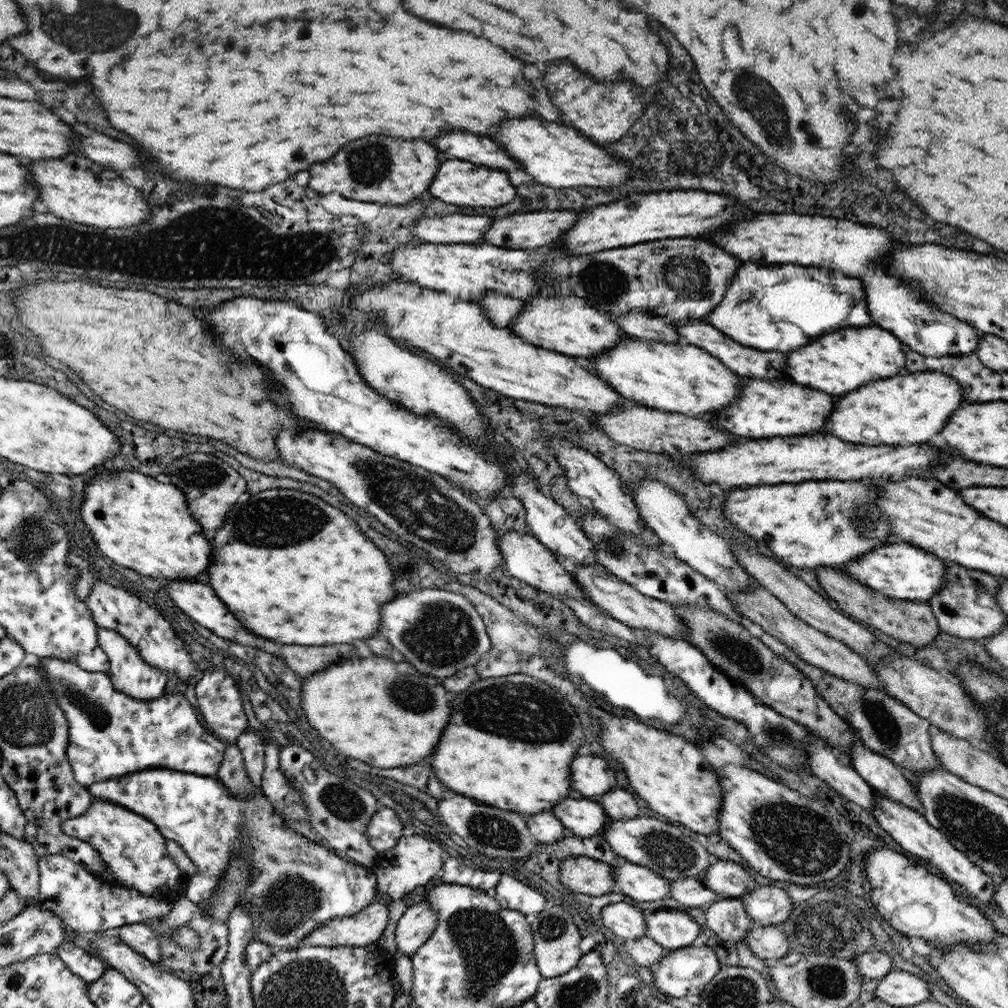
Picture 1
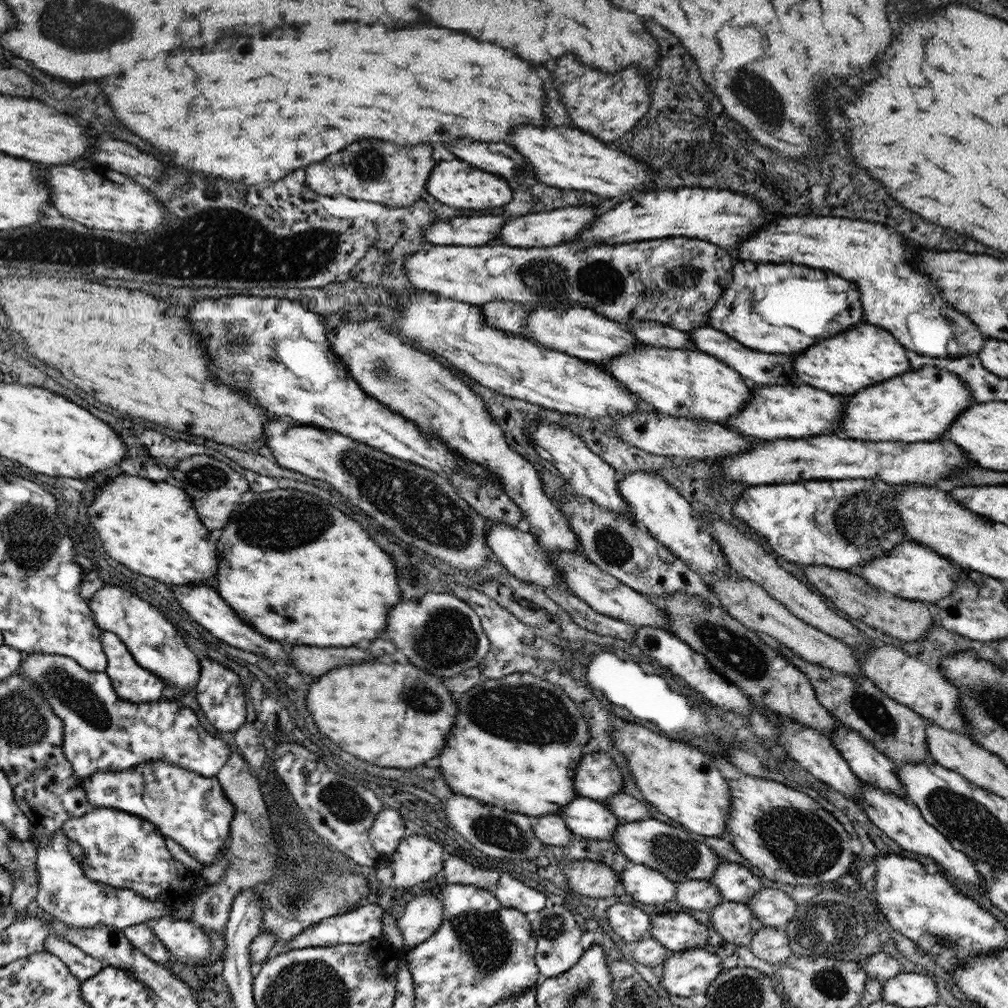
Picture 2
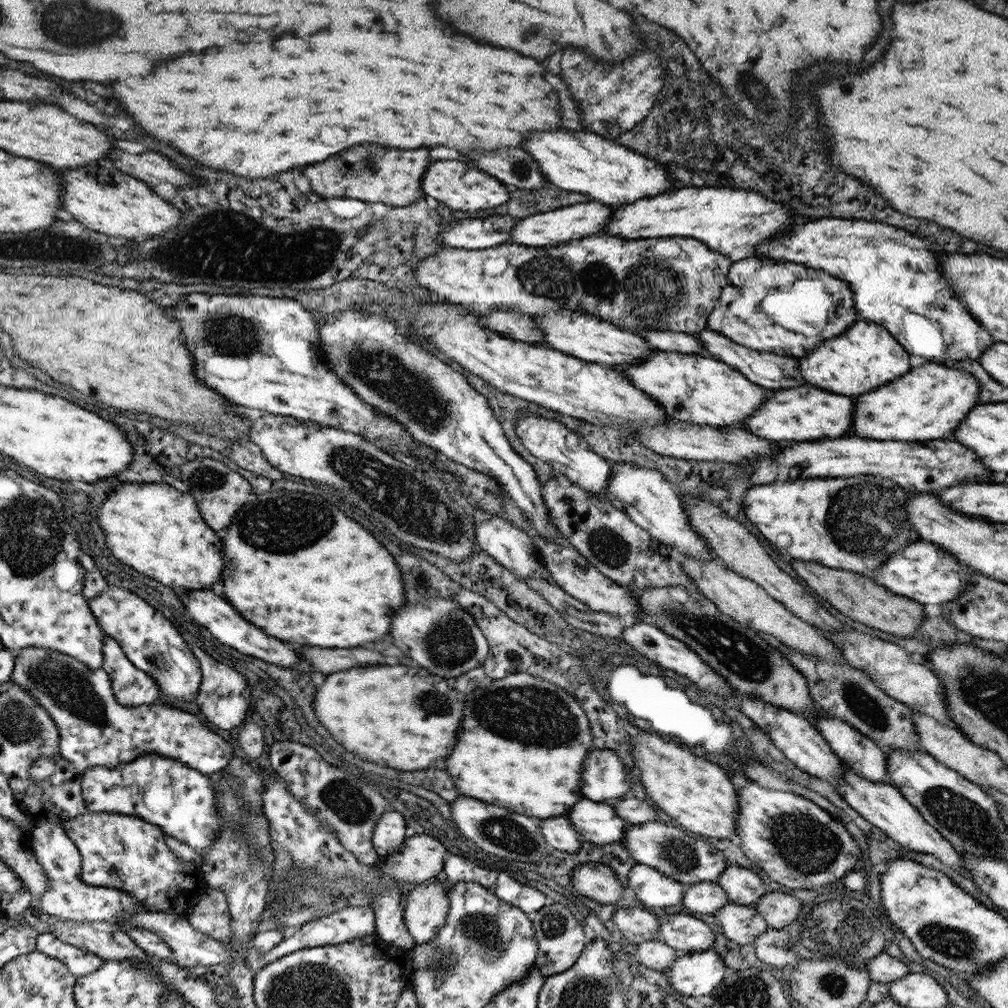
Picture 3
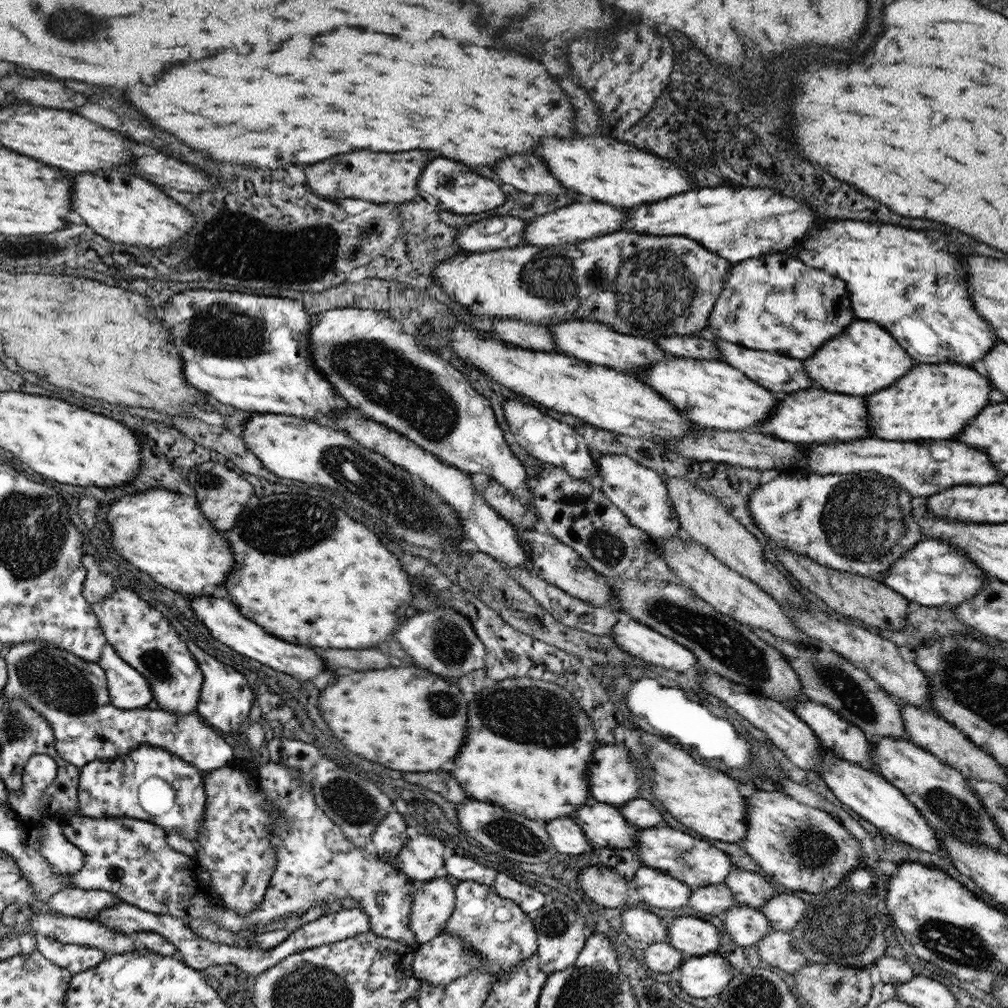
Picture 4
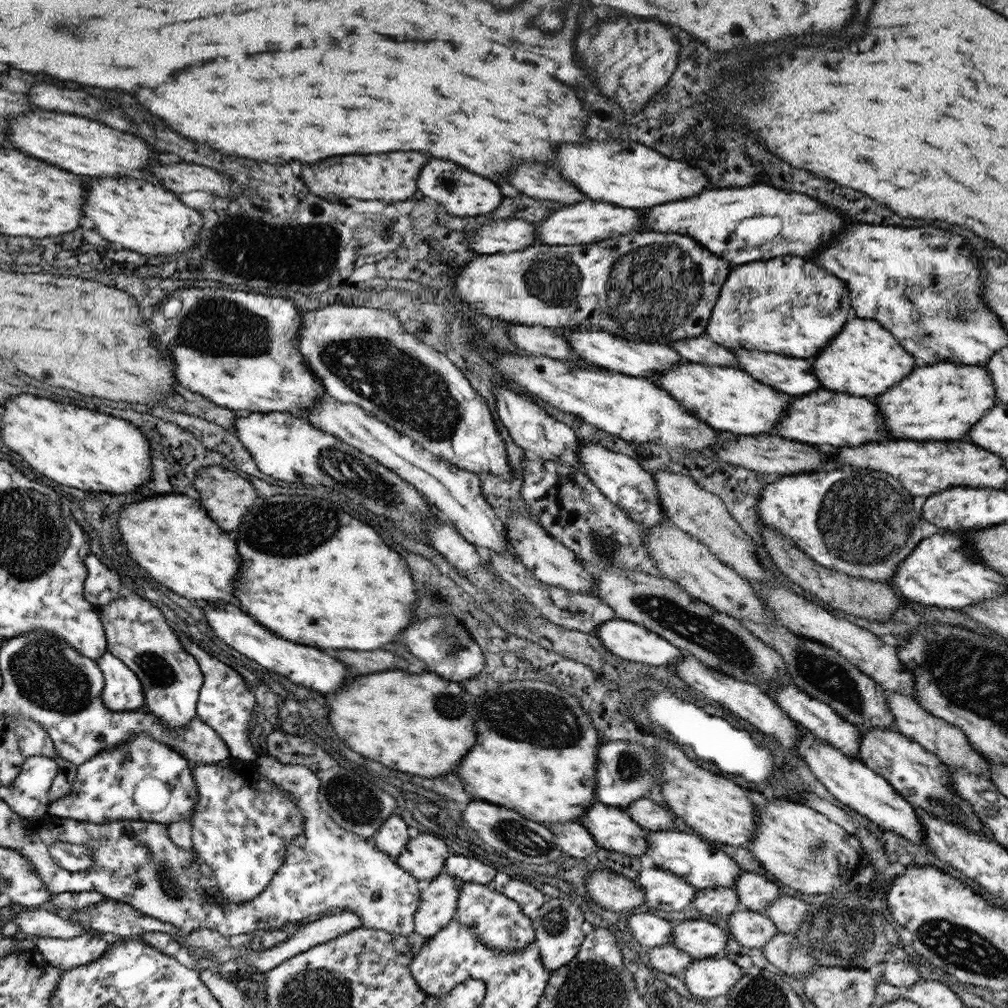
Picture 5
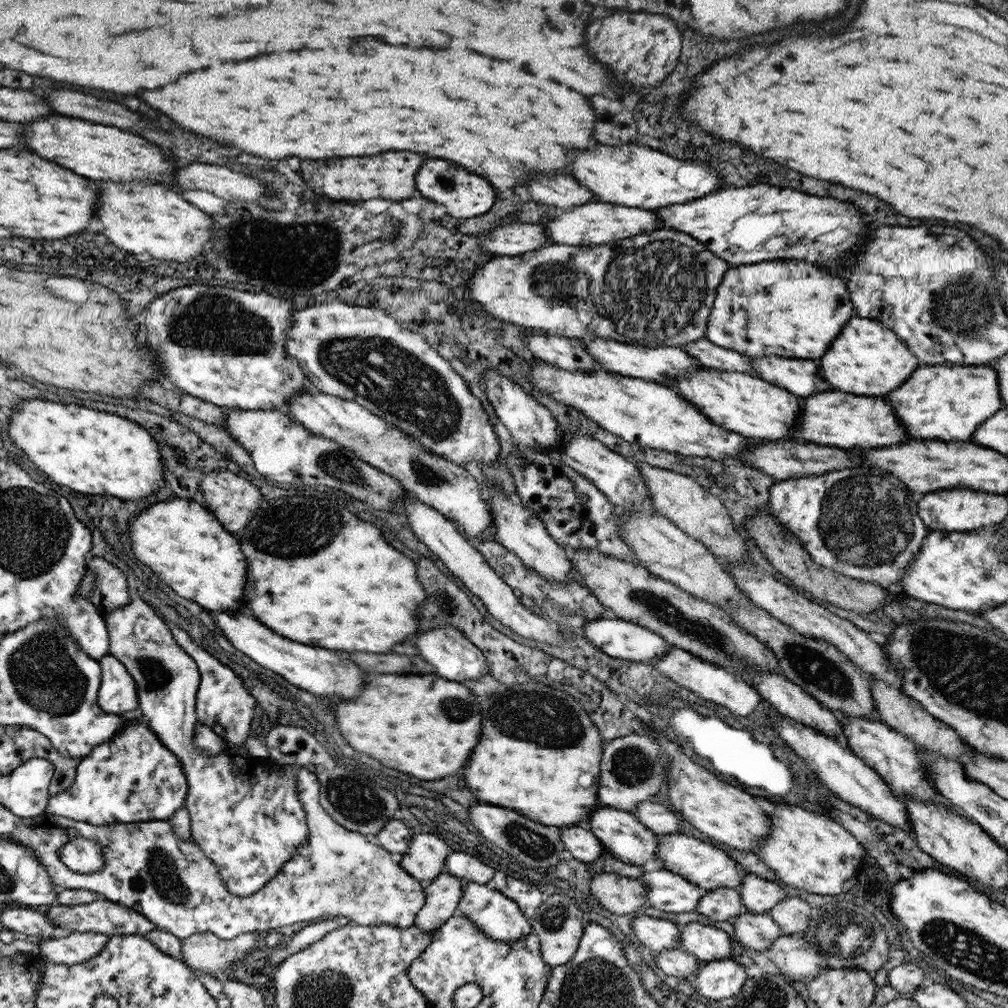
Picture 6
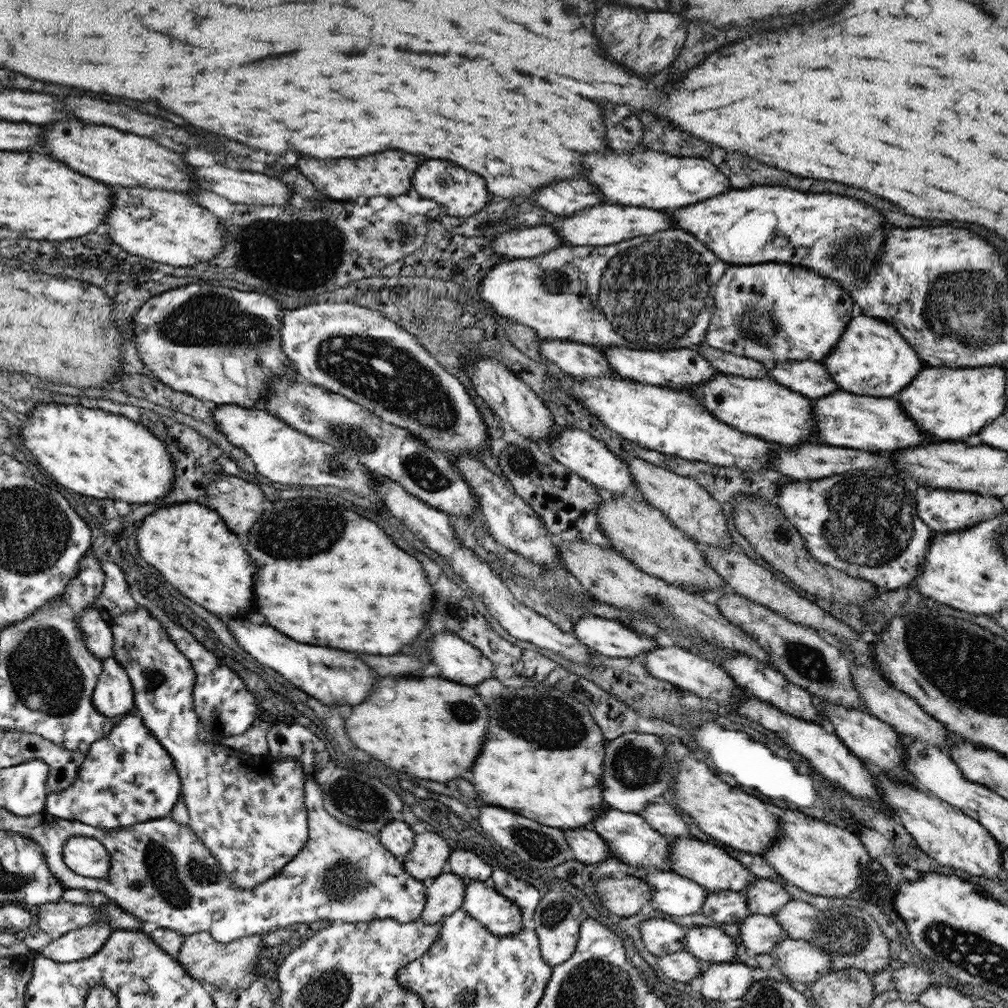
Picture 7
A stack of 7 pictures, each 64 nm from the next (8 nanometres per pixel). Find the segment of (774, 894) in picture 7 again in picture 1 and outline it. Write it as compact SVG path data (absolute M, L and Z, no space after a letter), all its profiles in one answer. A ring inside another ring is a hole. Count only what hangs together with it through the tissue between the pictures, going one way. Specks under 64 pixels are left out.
M721 859L710 864L699 878L707 888L715 893L716 901L741 900L745 894L749 894L757 886L739 864Z

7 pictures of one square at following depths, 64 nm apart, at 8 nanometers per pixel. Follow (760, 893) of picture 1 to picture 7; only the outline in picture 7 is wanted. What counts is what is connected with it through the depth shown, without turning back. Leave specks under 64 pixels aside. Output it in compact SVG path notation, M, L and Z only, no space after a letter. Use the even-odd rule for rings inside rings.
M791 899L772 917L789 939L807 940L818 926L816 920L819 920L820 912L809 904Z

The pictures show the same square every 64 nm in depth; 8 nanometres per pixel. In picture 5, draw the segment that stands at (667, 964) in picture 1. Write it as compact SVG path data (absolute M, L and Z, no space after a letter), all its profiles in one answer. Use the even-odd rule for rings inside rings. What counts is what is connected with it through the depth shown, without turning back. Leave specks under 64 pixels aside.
M699 958L694 959L689 967L681 974L681 981L687 986L690 994L693 996L699 996L699 998L715 998L719 995L727 994L735 983L746 973L739 969L732 961L732 958Z

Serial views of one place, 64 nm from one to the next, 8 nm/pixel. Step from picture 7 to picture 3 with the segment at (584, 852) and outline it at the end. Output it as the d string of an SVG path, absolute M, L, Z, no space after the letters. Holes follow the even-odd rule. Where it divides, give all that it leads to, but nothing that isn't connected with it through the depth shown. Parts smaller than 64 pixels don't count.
M567 818L541 820L539 832L545 842L561 852L575 852L581 843L580 834L567 822Z

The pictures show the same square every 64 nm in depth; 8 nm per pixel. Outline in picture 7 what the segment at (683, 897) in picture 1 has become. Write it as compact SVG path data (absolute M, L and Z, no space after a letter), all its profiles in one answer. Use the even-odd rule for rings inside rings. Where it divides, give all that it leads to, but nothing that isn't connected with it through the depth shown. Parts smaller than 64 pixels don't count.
M717 890L707 894L699 914L715 922L737 925L751 913L747 909L742 892Z

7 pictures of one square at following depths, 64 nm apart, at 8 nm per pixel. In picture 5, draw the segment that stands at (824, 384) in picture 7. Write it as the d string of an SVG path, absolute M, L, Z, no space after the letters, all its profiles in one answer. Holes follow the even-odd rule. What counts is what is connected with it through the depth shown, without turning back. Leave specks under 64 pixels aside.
M727 349L735 353L737 368L779 392L801 396L821 386L813 374L811 364L805 360L783 358L767 352Z

